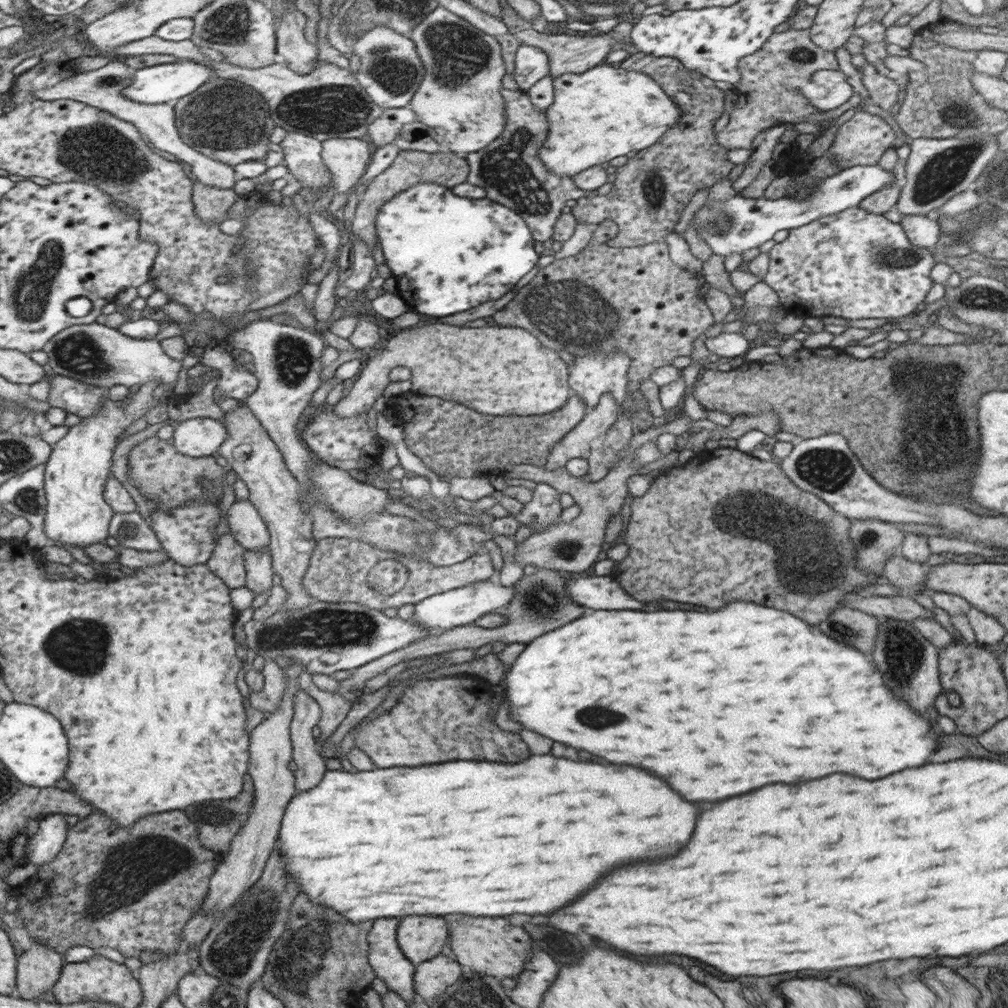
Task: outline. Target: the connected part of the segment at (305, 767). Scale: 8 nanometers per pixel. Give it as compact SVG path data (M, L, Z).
M299 690L294 696L294 716L291 720L292 761L298 766L293 772L296 795L314 788L326 772L326 762L312 733L314 726L319 725L321 716L318 702L306 690Z

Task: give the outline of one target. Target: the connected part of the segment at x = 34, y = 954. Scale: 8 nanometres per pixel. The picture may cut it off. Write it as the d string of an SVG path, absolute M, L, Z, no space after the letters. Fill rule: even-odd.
M33 941L29 950L18 956L18 990L22 998L36 998L61 976L62 955L56 949Z

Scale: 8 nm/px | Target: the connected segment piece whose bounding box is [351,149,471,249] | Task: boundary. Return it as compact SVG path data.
M402 150L397 157L382 173L378 174L366 188L362 201L359 202L355 218L351 224L352 238L366 242L370 249L378 243L378 235L376 230L376 218L378 210L384 206L388 200L392 200L396 194L416 186L416 184L424 184L424 182L436 182L440 186L452 188L458 184L466 183L467 176L471 167L465 156L454 154L453 151L436 150L429 152L428 150Z

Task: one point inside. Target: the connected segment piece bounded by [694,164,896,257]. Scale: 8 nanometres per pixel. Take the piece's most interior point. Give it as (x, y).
(730, 226)

